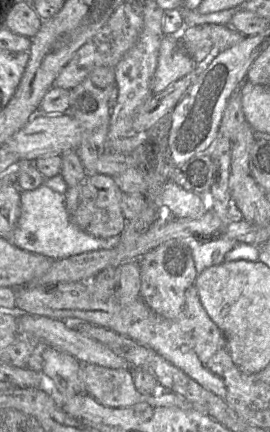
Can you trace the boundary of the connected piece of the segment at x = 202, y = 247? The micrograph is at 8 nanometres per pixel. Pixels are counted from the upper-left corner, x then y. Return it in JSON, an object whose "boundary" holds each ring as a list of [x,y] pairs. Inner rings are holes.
{"boundary":[[[188,237],[181,241],[191,249],[198,274],[208,267],[226,261],[225,255],[240,243],[236,239],[230,238],[198,239]]]}

